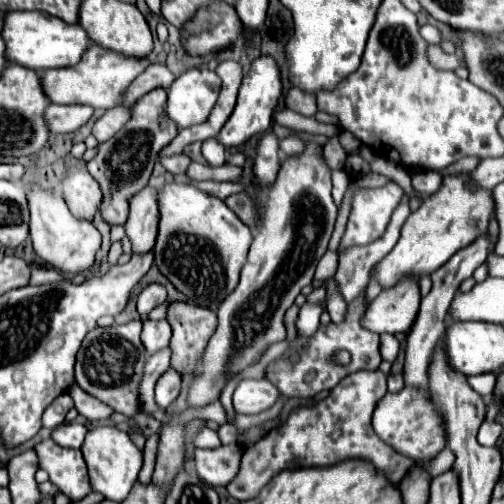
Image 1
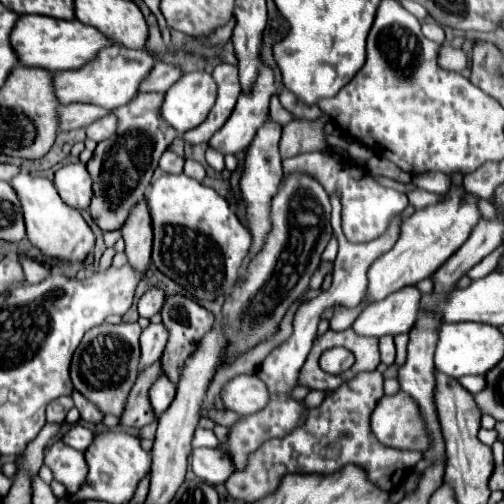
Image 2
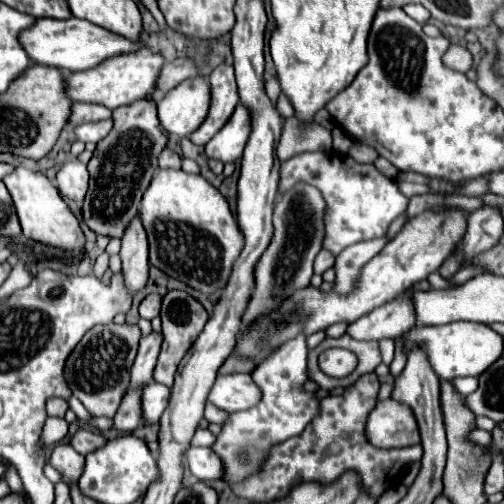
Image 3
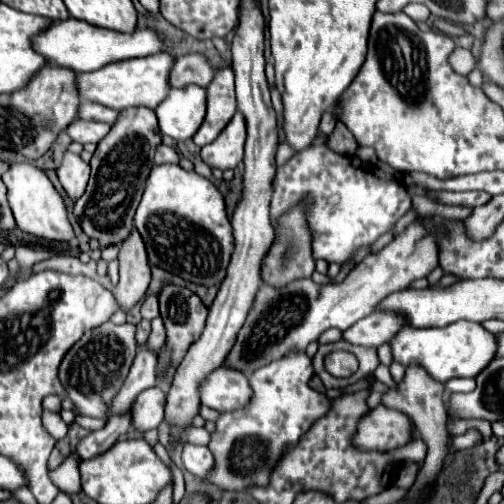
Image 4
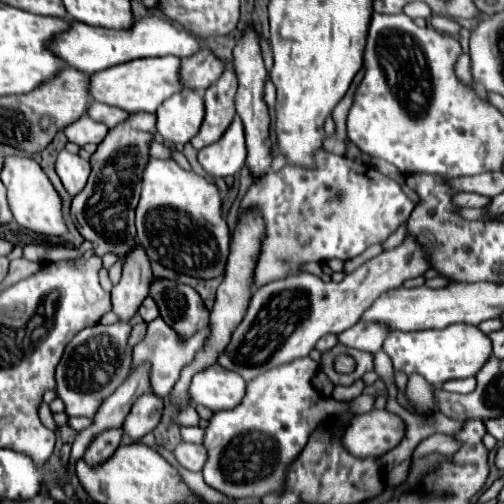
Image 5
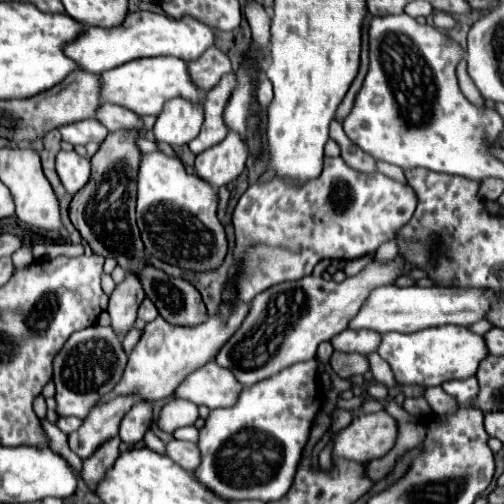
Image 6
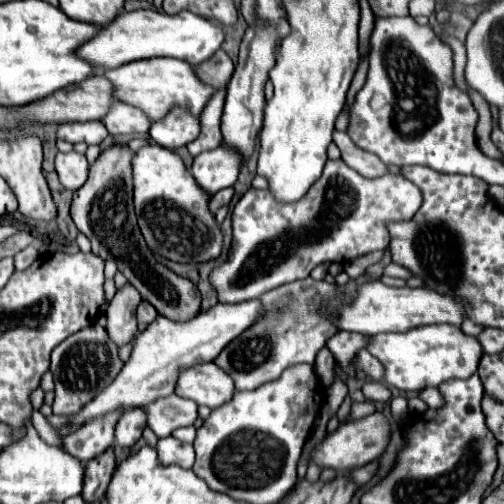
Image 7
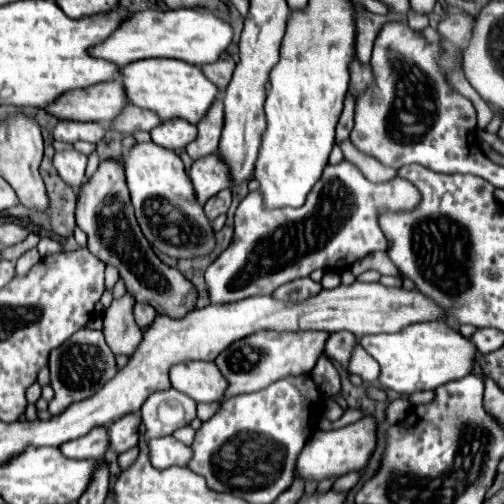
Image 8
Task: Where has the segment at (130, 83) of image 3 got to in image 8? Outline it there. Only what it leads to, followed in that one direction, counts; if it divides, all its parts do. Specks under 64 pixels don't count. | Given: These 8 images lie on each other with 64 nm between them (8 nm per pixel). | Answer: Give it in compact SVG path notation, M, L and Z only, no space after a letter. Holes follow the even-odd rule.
M148 58L122 66L120 72L122 72L120 80L124 84L124 92L128 92L130 104L158 112L162 120L184 118L192 124L198 124L198 120L208 112L212 102L218 98L218 88L208 78L204 78L202 70L182 60Z

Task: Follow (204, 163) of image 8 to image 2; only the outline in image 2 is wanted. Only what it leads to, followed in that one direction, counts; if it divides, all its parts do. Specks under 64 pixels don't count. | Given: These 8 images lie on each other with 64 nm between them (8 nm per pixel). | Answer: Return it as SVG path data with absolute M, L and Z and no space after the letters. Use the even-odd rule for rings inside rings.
M260 66L260 80L256 80L256 88L244 96L238 96L238 104L230 114L228 122L210 138L210 146L220 150L222 154L240 154L256 136L256 128L264 124L264 116L268 116L270 98L276 92L276 80L270 66Z

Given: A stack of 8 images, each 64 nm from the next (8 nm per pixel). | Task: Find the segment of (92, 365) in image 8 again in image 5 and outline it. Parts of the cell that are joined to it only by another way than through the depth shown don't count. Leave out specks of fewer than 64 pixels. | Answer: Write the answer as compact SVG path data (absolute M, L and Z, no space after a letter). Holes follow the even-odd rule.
M96 324L84 328L66 346L64 356L56 368L56 392L66 404L68 416L88 416L96 414L96 408L126 380L132 368L132 348L128 346L128 336L132 332L130 324Z

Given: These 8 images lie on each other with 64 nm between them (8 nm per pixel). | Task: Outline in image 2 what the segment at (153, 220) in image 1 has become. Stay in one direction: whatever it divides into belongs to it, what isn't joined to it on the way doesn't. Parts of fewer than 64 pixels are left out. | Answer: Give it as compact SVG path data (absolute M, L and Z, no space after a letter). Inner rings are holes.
M142 198L140 204L136 204L136 208L130 212L122 226L122 238L126 240L128 262L136 270L146 270L152 252L152 216L148 216L146 198Z

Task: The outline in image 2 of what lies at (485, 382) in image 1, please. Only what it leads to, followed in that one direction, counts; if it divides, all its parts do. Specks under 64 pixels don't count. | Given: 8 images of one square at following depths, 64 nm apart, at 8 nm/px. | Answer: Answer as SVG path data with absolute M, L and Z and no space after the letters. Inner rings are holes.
M462 376L462 378L460 378L460 384L462 384L468 392L476 394L476 392L480 392L480 388L484 388L484 376Z

